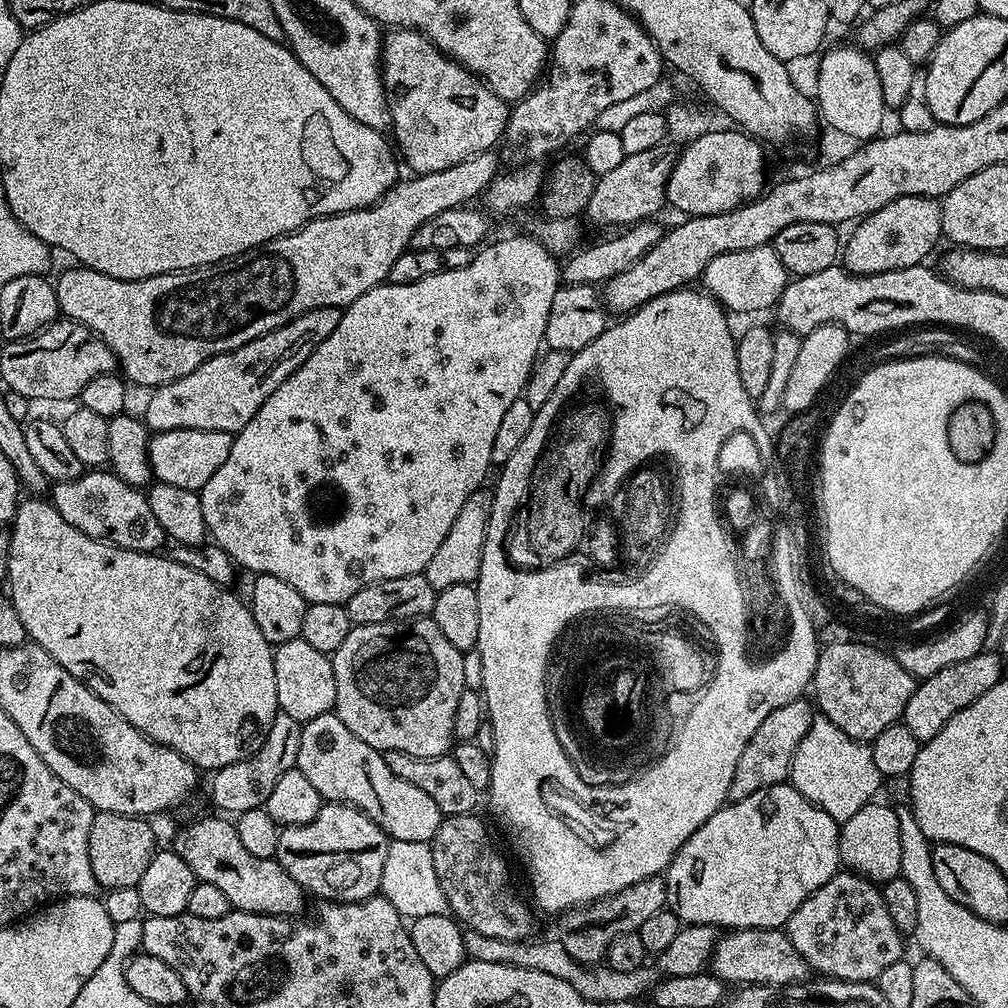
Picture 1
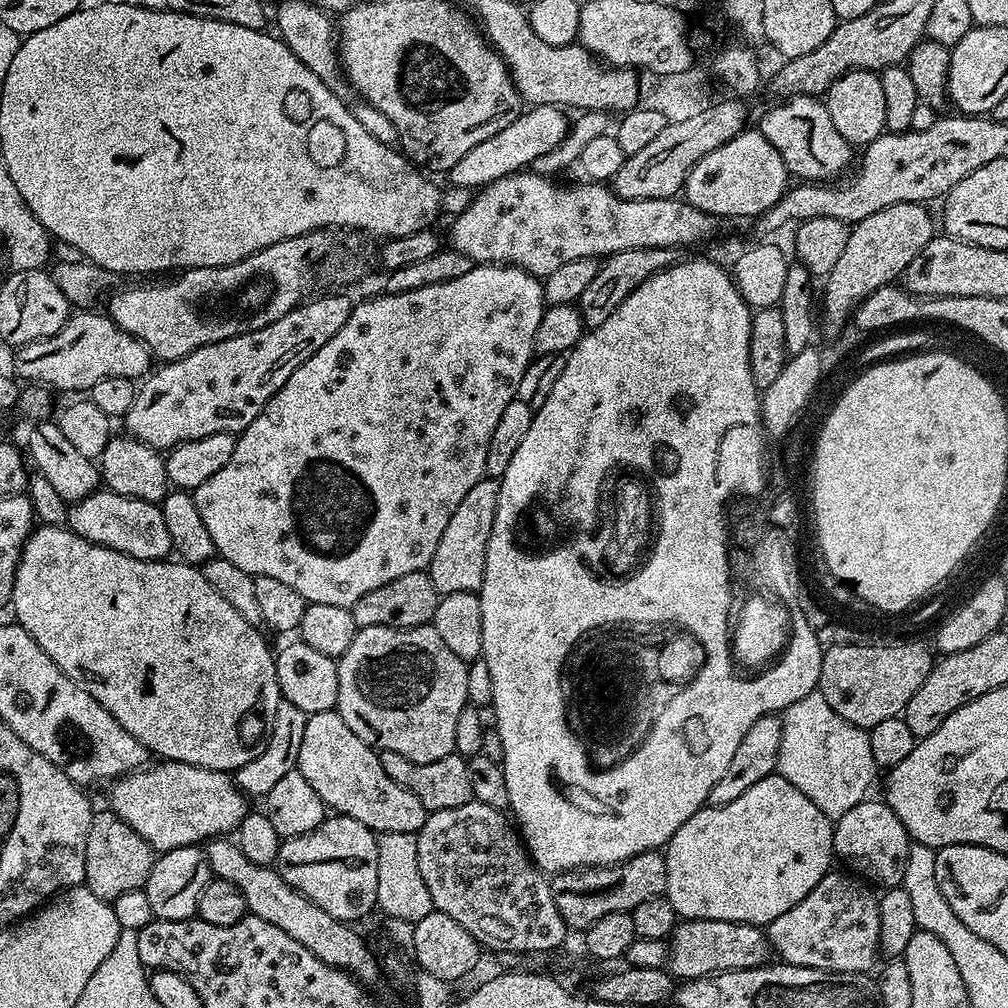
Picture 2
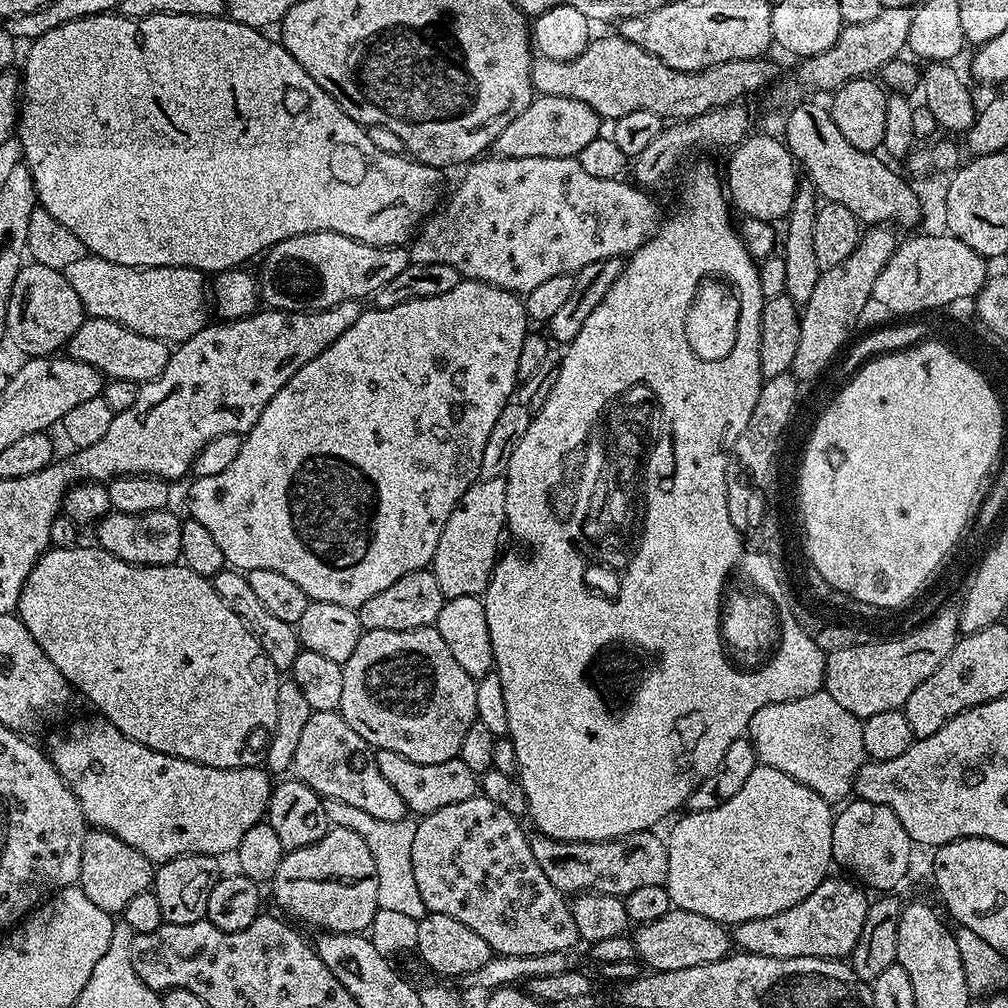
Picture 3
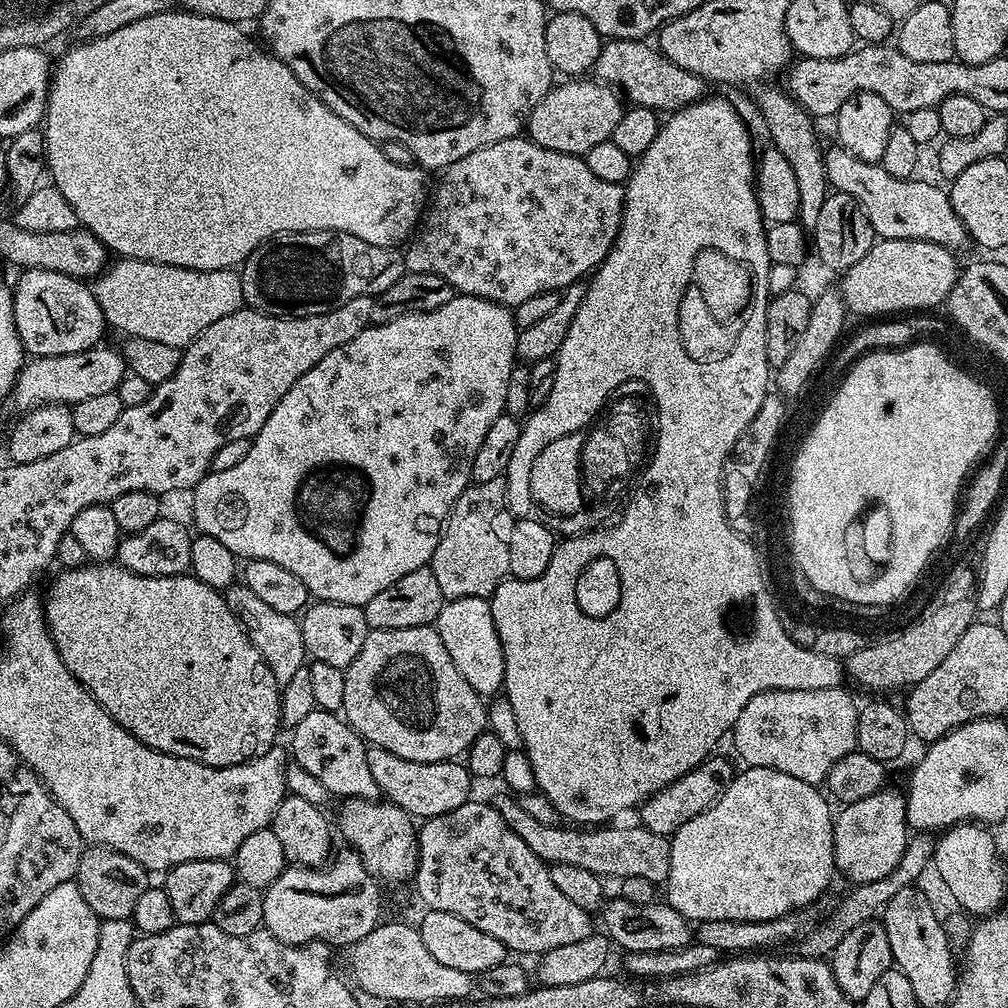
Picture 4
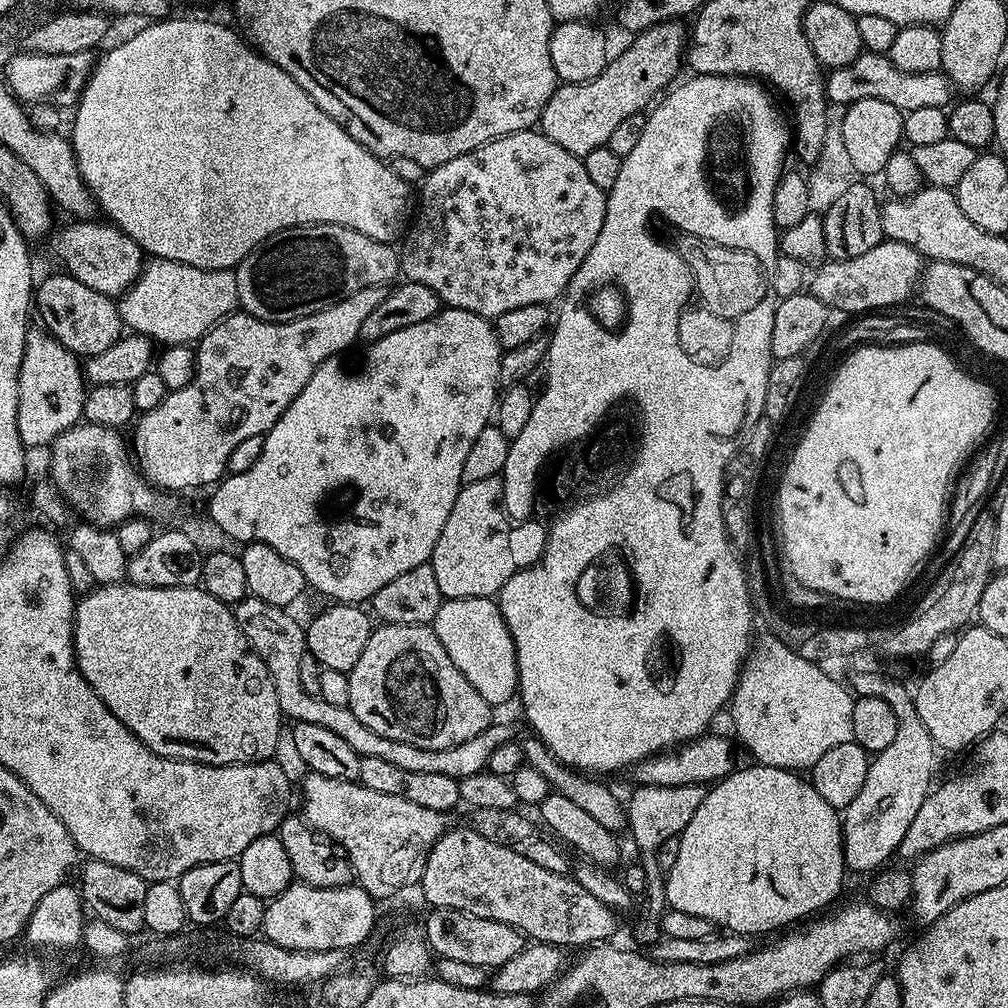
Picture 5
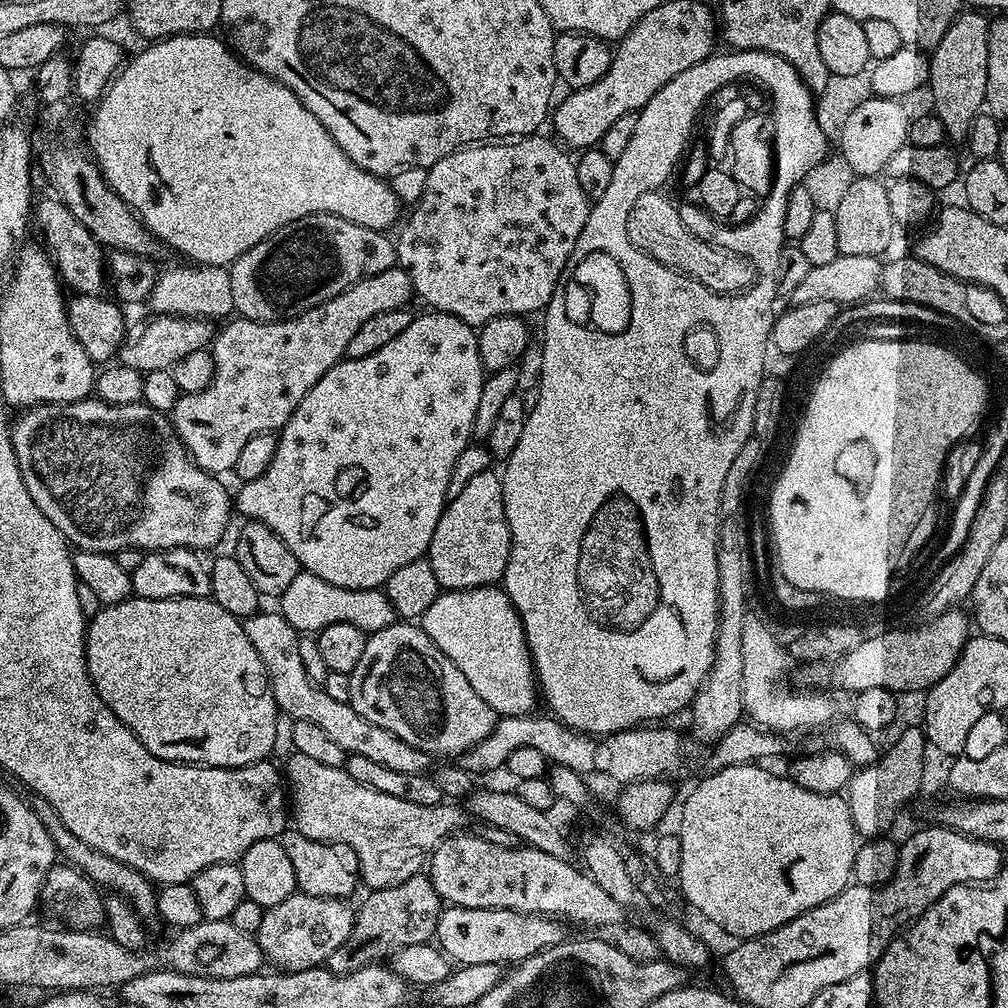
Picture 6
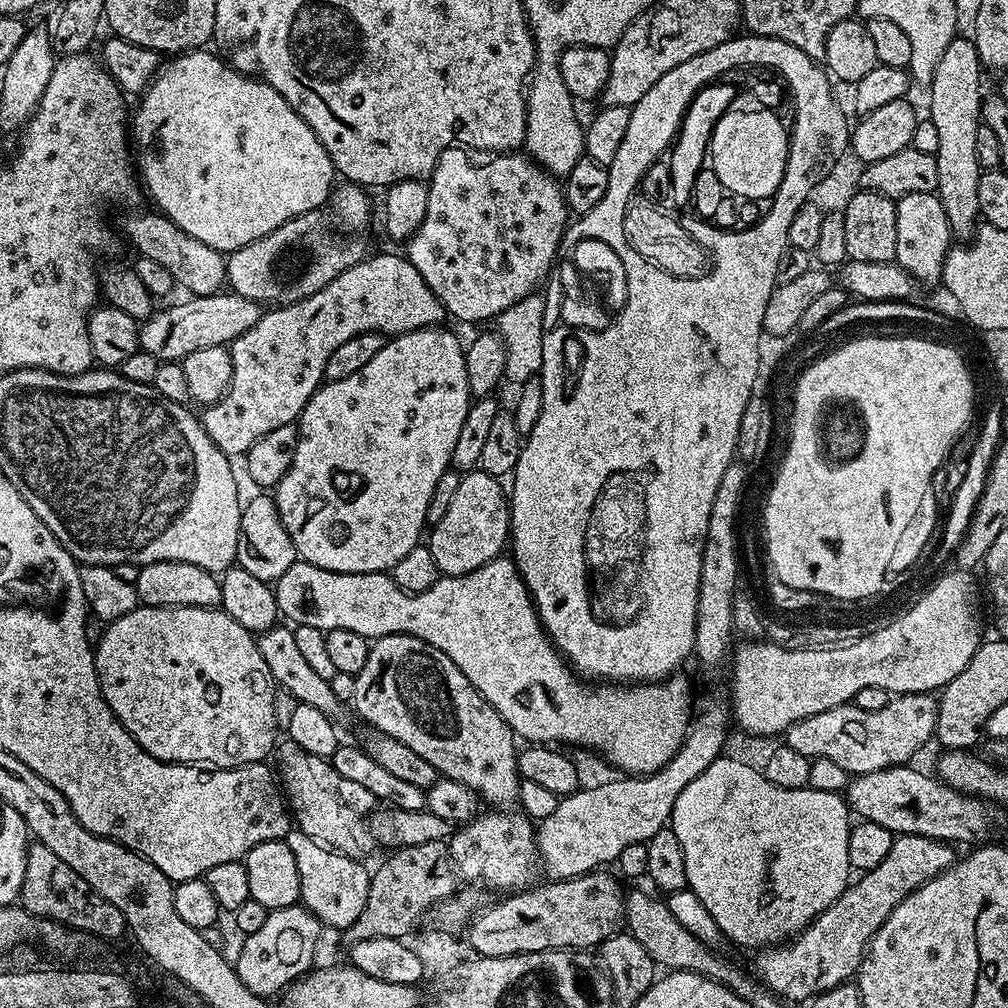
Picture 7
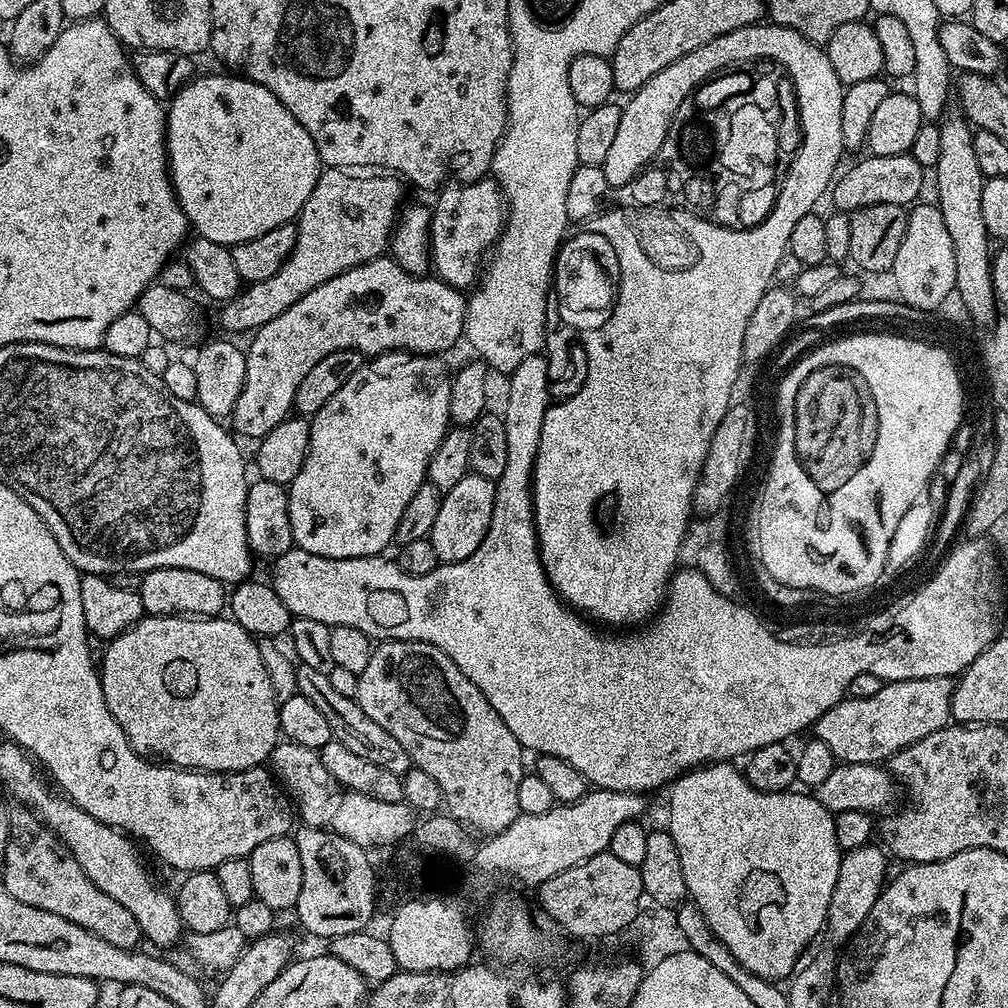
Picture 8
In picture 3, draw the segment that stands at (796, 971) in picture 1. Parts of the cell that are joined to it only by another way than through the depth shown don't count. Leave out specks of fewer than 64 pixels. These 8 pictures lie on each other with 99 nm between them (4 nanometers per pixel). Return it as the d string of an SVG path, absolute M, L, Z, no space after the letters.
M669 908L662 918L639 925L631 933L636 955L654 972L662 970L686 970L686 966L706 966L718 962L730 952L730 932L717 920L706 918L706 914L694 914L694 910Z

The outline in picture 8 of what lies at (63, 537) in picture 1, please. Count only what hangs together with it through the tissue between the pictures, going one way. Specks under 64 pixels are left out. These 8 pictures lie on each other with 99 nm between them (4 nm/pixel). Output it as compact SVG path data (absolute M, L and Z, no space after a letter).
M143 615L134 626L130 626L122 634L113 636L107 641L105 650L105 660L98 667L100 674L100 685L102 686L102 694L106 698L106 706L110 710L110 714L114 714L114 718L118 722L118 726L122 726L122 730L126 734L126 738L130 742L130 746L139 754L153 762L163 762L168 766L177 768L186 768L189 770L199 770L201 772L241 772L247 768L259 768L271 757L273 750L278 743L280 731L280 709L276 703L276 695L274 694L274 686L270 686L270 674L266 674L266 666L262 662L262 654L258 654L258 643L246 630L242 630L242 626L238 626L236 621L231 618L197 618L194 616L150 616Z

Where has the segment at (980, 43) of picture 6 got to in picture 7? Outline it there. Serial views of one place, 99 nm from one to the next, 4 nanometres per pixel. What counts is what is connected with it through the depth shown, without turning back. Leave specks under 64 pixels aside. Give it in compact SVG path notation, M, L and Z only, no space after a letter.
M968 38L954 39L938 61L930 85L932 93L928 96L927 115L938 129L938 150L935 155L938 162L938 195L952 227L952 235L956 238L971 237L978 227L980 215L978 178L982 169L976 153L976 135L982 122L980 72L982 65L976 45Z

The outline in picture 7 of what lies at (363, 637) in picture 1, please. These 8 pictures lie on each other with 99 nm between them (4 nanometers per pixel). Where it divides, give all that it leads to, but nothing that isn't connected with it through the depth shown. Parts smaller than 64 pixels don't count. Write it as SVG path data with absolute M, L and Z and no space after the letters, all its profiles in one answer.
M416 636L379 637L369 647L366 666L362 666L362 670L356 675L354 698L351 703L356 707L357 714L366 723L372 724L368 726L371 726L375 731L390 734L390 738L398 738L398 742L410 746L410 750L415 750L420 757L426 758L426 762L430 762L430 766L434 766L443 779L457 780L462 782L462 786L470 786L470 790L474 790L485 805L497 804L498 807L504 808L507 804L515 805L517 803L516 795L521 781L520 771L516 769L517 737L514 735L511 726L500 717L498 710L494 710L494 706L490 706L490 702L486 702L486 698L482 698L482 694L478 694L478 690L472 685L470 678L466 678L466 674L462 674L462 670L458 670L458 666L454 666L454 662L450 662L450 658L446 658L446 654L442 654L442 650L422 642Z

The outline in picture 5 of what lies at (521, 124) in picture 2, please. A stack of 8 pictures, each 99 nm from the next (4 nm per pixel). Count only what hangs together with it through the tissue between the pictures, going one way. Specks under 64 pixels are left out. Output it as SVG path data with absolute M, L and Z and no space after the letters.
M673 18L650 26L645 32L635 33L629 39L632 41L617 56L615 53L609 59L606 70L602 70L602 74L598 74L598 78L594 78L590 82L585 84L561 83L557 87L556 93L550 98L550 102L546 102L546 106L542 110L538 121L539 131L543 132L546 138L550 138L550 142L558 142L558 146L562 146L562 150L570 150L570 154L581 158L590 154L590 150L605 147L611 132L620 123L626 122L626 118L631 116L641 115L677 79L675 76L680 72L680 64L682 68L686 60L686 45L689 37L685 25L683 28L680 24L683 23L679 19Z

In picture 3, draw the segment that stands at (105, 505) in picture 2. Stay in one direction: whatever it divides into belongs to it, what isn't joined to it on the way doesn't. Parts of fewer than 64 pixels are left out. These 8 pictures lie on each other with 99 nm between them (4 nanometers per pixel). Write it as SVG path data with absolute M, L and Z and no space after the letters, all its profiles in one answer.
M172 510L128 514L111 511L95 525L95 543L106 549L114 558L131 564L174 564L180 560L182 550L182 520Z

